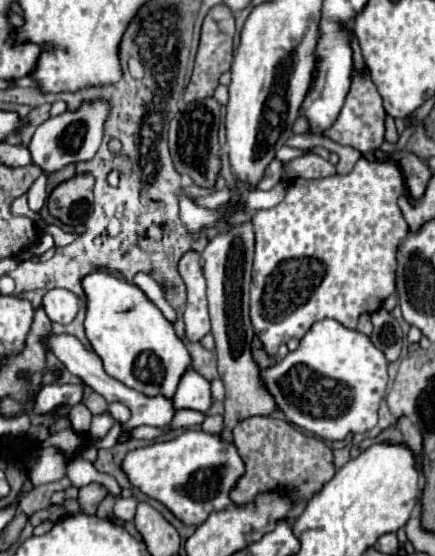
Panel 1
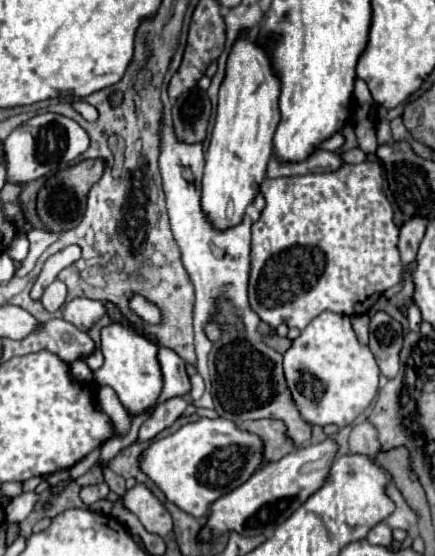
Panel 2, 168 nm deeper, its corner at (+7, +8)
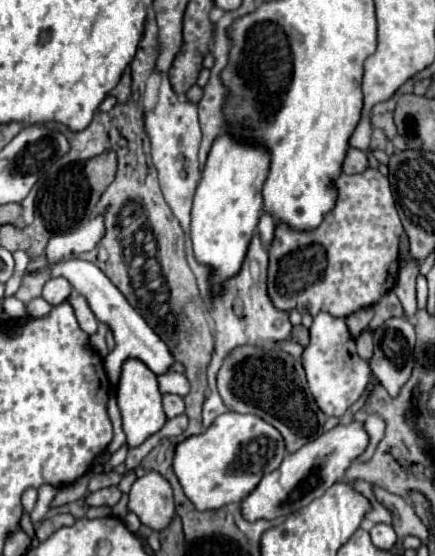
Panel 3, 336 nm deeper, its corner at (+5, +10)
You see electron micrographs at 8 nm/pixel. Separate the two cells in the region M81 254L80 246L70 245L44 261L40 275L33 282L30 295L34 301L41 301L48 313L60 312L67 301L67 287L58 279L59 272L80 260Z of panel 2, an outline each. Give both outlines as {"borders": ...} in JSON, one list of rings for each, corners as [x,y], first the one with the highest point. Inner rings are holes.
{"borders":[[[[70,245],[47,258],[44,261],[40,275],[37,276],[37,280],[33,282],[33,287],[30,292],[31,298],[34,301],[41,301],[44,289],[59,277],[59,272],[61,272],[63,268],[67,268],[74,262],[80,260],[81,254],[82,250],[80,246]]],[[[58,278],[51,282],[42,293],[41,303],[48,313],[60,312],[61,307],[67,301],[67,287]]]]}

